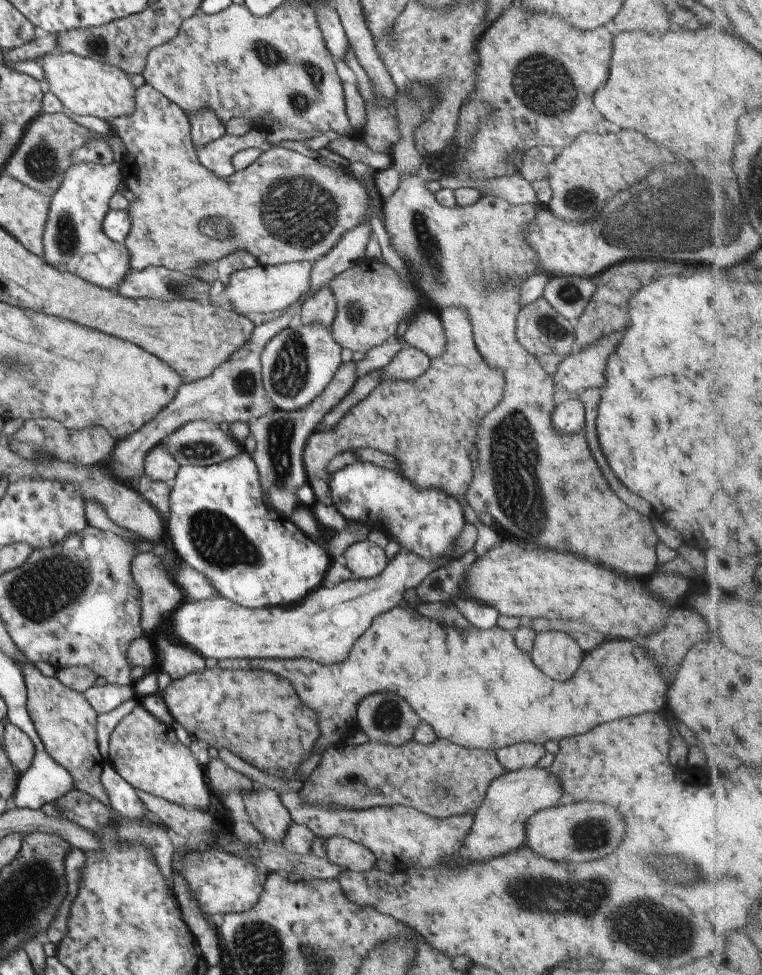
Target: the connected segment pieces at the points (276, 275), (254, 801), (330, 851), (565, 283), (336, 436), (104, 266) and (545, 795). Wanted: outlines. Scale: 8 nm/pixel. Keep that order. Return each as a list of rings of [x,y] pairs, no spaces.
[[[286,262],[276,265],[256,265],[254,268],[240,270],[228,277],[221,301],[231,305],[238,314],[266,314],[280,312],[302,300],[312,290],[310,282],[313,262]]]
[[[255,784],[252,791],[242,794],[246,813],[254,828],[264,840],[280,844],[293,820],[278,795],[276,791],[259,784]]]
[[[331,836],[324,840],[327,859],[341,871],[351,874],[370,874],[376,869],[378,858],[363,844],[344,838],[344,836]]]
[[[554,276],[543,290],[543,297],[566,319],[576,322],[596,290],[594,278]]]
[[[450,306],[438,314],[446,336],[446,350],[442,356],[432,358],[430,366],[416,380],[384,380],[364,400],[345,411],[344,418],[334,430],[324,432],[324,442],[328,448],[336,448],[336,456],[350,448],[372,446],[380,452],[388,452],[398,458],[398,474],[408,478],[418,486],[418,490],[442,490],[448,496],[465,498],[469,481],[472,480],[473,462],[469,454],[476,448],[478,440],[478,420],[503,399],[504,372],[500,368],[490,368],[476,348],[472,334],[472,322],[464,308]]]
[[[87,162],[73,164],[51,198],[44,228],[44,260],[60,272],[75,274],[84,282],[110,292],[118,292],[120,282],[130,274],[130,254],[126,244],[114,242],[102,232],[102,222],[110,210],[108,204],[118,191],[121,166]]]
[[[534,766],[534,768],[505,772],[504,776],[490,783],[486,800],[473,816],[472,830],[462,840],[462,850],[458,854],[452,854],[450,858],[444,858],[442,866],[456,868],[462,862],[470,862],[470,864],[489,862],[496,856],[502,856],[510,850],[522,847],[526,842],[526,822],[530,820],[530,816],[540,809],[555,807],[562,796],[564,790],[558,778],[550,774],[550,768]]]

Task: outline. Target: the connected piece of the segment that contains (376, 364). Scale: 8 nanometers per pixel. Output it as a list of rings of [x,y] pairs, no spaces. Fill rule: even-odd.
[[[393,337],[384,341],[384,344],[371,348],[366,356],[362,358],[362,361],[358,361],[356,364],[356,378],[362,378],[366,374],[370,374],[372,370],[378,370],[378,368],[385,367],[394,360],[394,356],[408,348],[408,342],[404,338]]]

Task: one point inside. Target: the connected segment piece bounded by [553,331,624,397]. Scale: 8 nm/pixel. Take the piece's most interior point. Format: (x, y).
(586, 368)

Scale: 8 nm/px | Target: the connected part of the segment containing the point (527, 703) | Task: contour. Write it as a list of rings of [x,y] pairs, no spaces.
[[[396,605],[386,612],[380,613],[374,617],[370,628],[363,632],[359,639],[356,640],[348,658],[344,662],[336,662],[332,666],[322,666],[314,660],[307,658],[297,658],[290,660],[289,658],[224,658],[220,660],[217,666],[222,669],[244,669],[254,670],[268,670],[276,676],[284,676],[294,688],[296,688],[296,694],[300,698],[300,702],[308,708],[312,708],[316,714],[318,714],[318,726],[320,726],[320,738],[316,743],[315,751],[325,751],[328,746],[336,745],[337,743],[344,743],[346,740],[347,733],[352,732],[357,722],[356,708],[358,708],[358,702],[370,694],[378,694],[378,692],[394,692],[398,696],[402,696],[414,710],[416,714],[424,720],[426,724],[430,724],[434,728],[434,732],[437,734],[437,738],[444,738],[454,742],[458,746],[464,746],[464,748],[482,748],[482,750],[498,750],[502,746],[510,746],[510,744],[516,744],[516,742],[534,742],[534,744],[544,744],[548,740],[562,740],[562,738],[568,738],[574,735],[580,735],[584,732],[588,732],[591,728],[598,726],[600,723],[607,723],[610,721],[618,720],[619,718],[631,717],[634,715],[644,714],[646,712],[657,712],[661,711],[666,707],[666,693],[671,685],[665,674],[655,665],[651,652],[646,652],[640,644],[640,639],[634,640],[620,640],[620,639],[607,639],[596,646],[594,650],[585,653],[584,660],[580,664],[580,668],[576,671],[576,674],[566,680],[566,682],[558,682],[548,678],[544,672],[540,672],[537,666],[532,664],[533,660],[531,652],[524,652],[516,646],[514,633],[502,629],[499,626],[494,626],[490,630],[468,630],[468,632],[458,632],[456,628],[442,628],[438,622],[430,622],[430,620],[424,620],[420,616],[416,609],[410,607]]]

